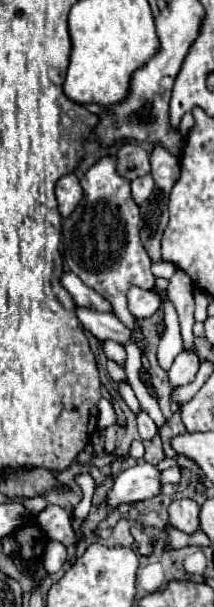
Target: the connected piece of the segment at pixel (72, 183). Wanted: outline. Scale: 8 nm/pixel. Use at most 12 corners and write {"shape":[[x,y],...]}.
{"shape":[[74,173],[56,183],[58,211],[66,219],[82,199]]}

